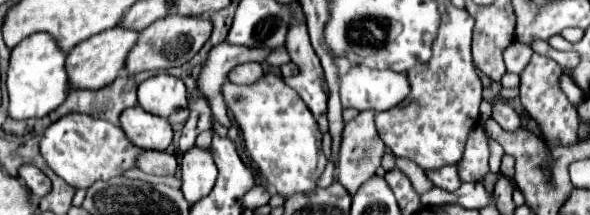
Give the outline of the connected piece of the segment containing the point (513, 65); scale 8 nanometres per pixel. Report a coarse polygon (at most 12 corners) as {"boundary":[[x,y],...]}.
{"boundary":[[514,41],[504,51],[506,69],[520,73],[532,57],[532,47]]}

